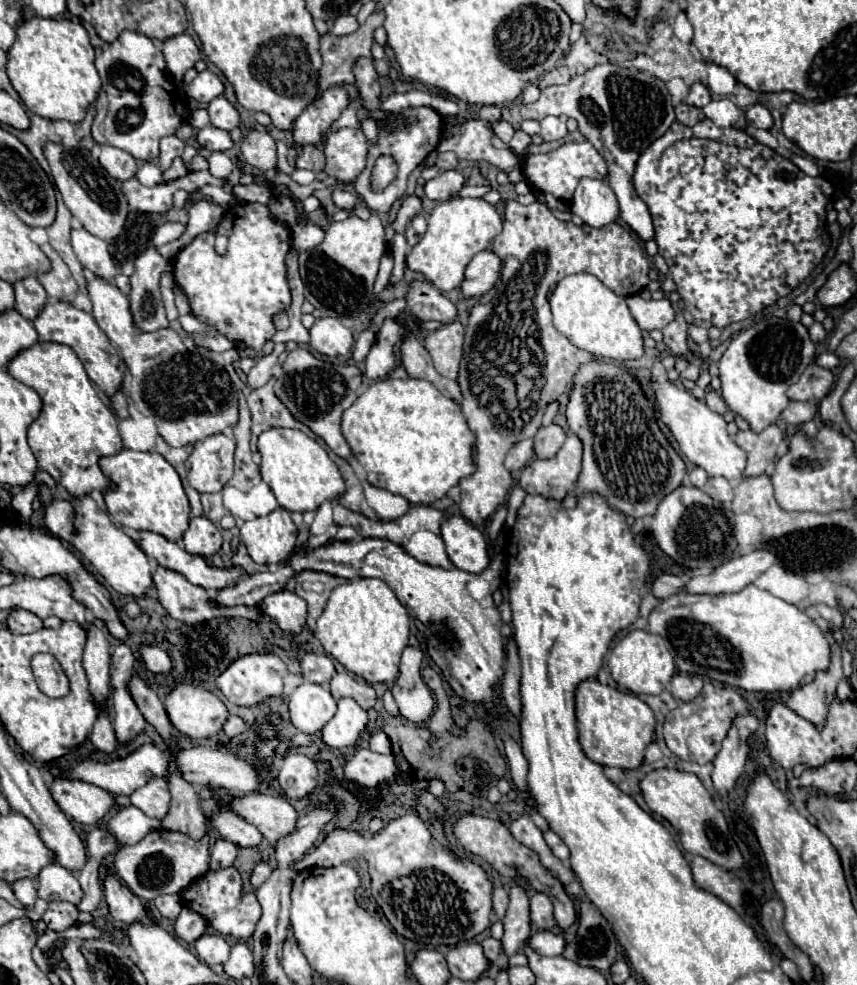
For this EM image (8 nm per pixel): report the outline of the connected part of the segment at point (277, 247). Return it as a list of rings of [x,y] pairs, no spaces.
[[[237,204],[235,208],[227,210],[225,218],[219,224],[217,234],[223,234],[229,240],[225,256],[219,256],[215,252],[213,246],[215,234],[209,232],[199,234],[173,260],[175,284],[187,294],[193,316],[211,322],[223,336],[261,352],[263,344],[271,340],[271,336],[275,334],[273,316],[281,310],[289,310],[291,306],[291,292],[287,286],[287,270],[285,270],[285,256],[291,248],[289,230],[279,220],[271,218],[267,204]]]

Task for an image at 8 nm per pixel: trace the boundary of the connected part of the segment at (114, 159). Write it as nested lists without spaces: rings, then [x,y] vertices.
[[[101,144],[101,154],[99,154],[99,164],[111,174],[115,176],[115,180],[129,180],[135,176],[137,172],[137,162],[135,158],[115,146],[109,144]]]

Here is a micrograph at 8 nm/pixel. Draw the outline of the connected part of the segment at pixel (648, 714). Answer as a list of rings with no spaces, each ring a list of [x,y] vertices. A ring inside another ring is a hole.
[[[595,678],[579,684],[575,702],[579,742],[587,758],[601,766],[615,766],[623,770],[639,768],[645,756],[645,748],[651,744],[655,732],[653,710],[635,694],[603,686]]]

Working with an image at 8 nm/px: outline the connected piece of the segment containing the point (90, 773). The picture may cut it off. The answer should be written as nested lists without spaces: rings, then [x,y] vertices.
[[[143,744],[141,748],[137,748],[135,752],[123,756],[123,758],[115,758],[109,762],[95,762],[95,760],[83,760],[79,762],[75,768],[69,768],[67,772],[59,770],[55,764],[49,764],[49,774],[59,778],[59,776],[71,776],[73,780],[83,780],[87,784],[95,784],[107,792],[113,794],[125,794],[129,796],[135,788],[143,786],[147,780],[151,780],[153,776],[167,776],[167,762],[169,762],[169,752],[161,750],[153,744]]]

